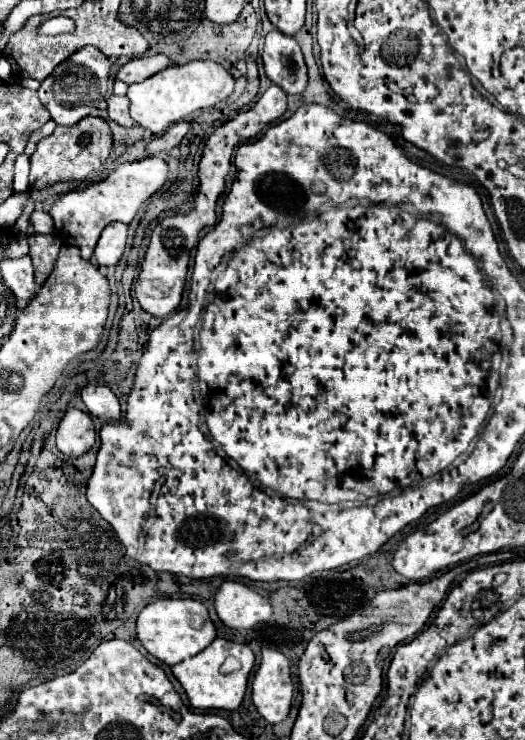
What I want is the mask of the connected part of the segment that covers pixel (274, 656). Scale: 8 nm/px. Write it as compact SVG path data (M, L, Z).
M262 648L260 668L252 682L252 704L260 716L270 724L286 720L292 704L292 692L294 686L288 658L278 650Z

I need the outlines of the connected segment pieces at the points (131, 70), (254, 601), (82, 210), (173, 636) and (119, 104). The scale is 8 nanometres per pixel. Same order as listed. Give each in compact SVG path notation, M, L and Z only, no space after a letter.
M154 54L154 56L140 56L130 60L128 64L124 64L120 68L120 72L116 74L116 80L122 80L126 84L134 84L134 82L142 82L150 76L154 76L156 72L164 70L170 66L170 58L162 56L162 54Z
M226 580L214 596L214 608L224 626L234 630L248 630L258 622L266 622L272 614L270 600L252 588Z
M146 156L142 160L124 162L106 180L58 196L48 210L50 216L54 218L54 232L66 246L80 248L82 256L90 260L102 230L110 222L130 224L132 218L138 214L140 206L146 204L146 200L166 182L166 178L168 178L168 164L158 156Z
M166 598L166 600L150 602L138 614L136 632L138 632L138 640L148 650L148 654L152 654L154 658L158 658L168 666L192 658L216 638L216 628L210 622L206 606L198 600L182 600L182 598Z
M110 96L108 100L108 118L124 128L134 126L134 120L128 114L128 98L126 96Z

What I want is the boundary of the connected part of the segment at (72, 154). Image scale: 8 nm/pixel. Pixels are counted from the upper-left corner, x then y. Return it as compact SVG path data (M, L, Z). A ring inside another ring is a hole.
M86 116L86 120L80 120L78 124L74 124L74 128L56 126L56 130L48 138L42 138L38 142L36 152L30 156L30 188L44 188L54 182L66 180L82 180L106 162L110 150L112 132L104 118Z

